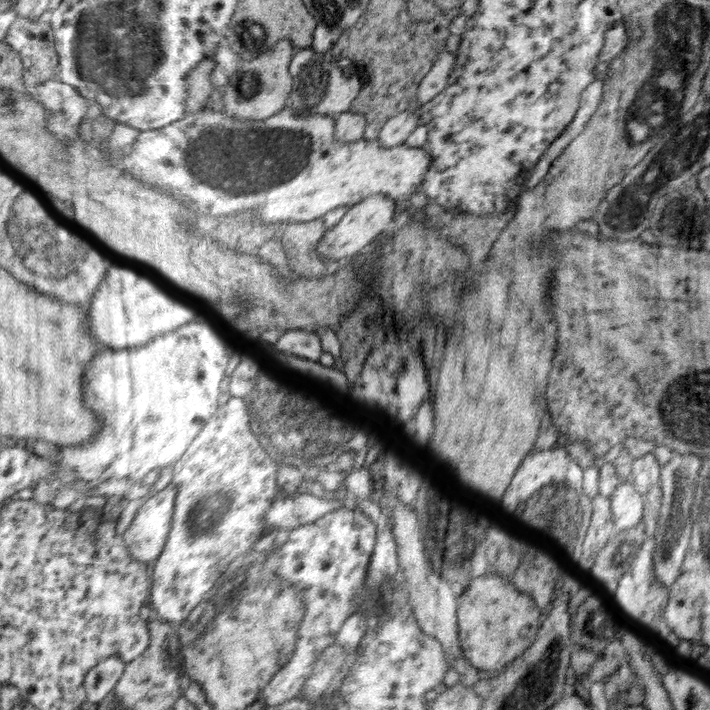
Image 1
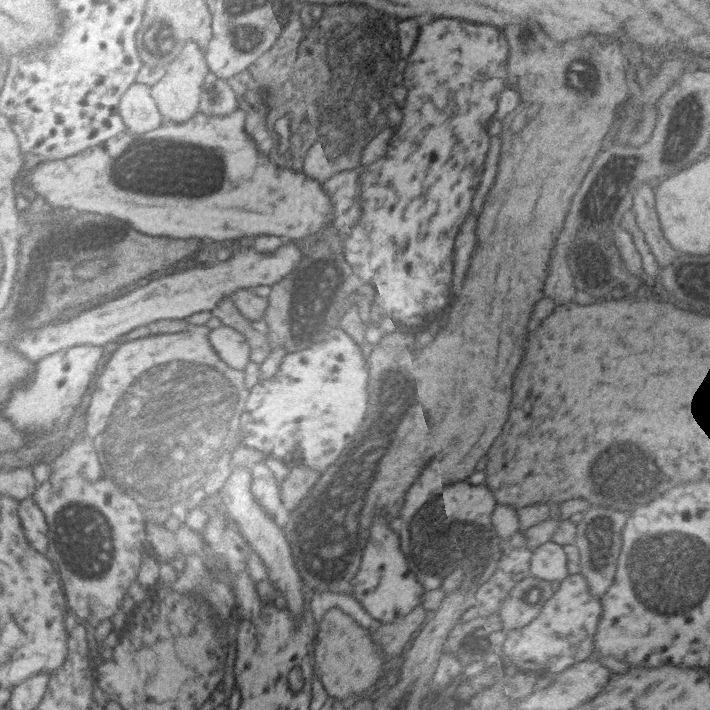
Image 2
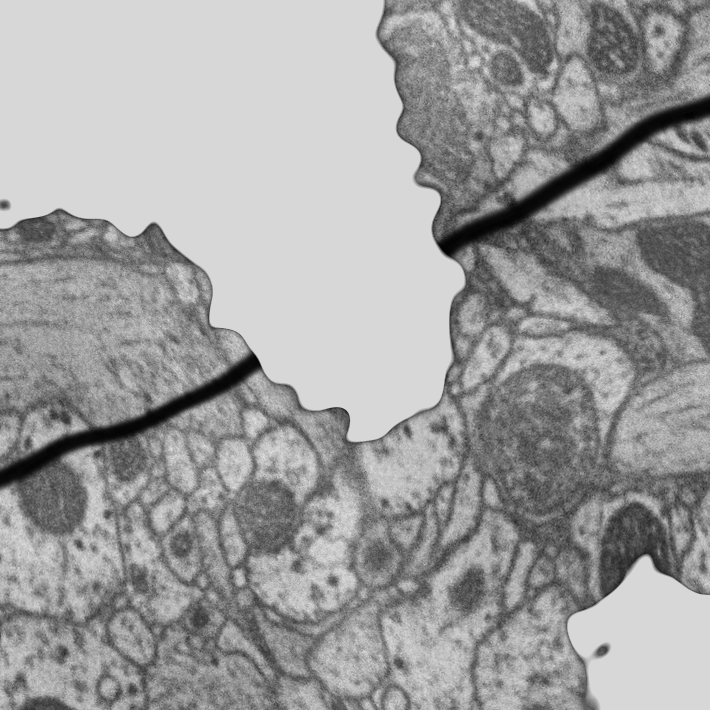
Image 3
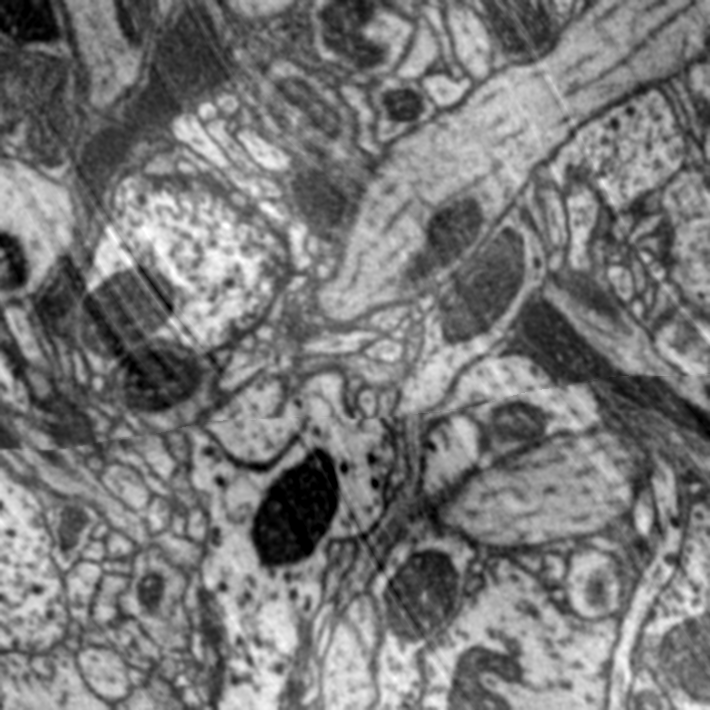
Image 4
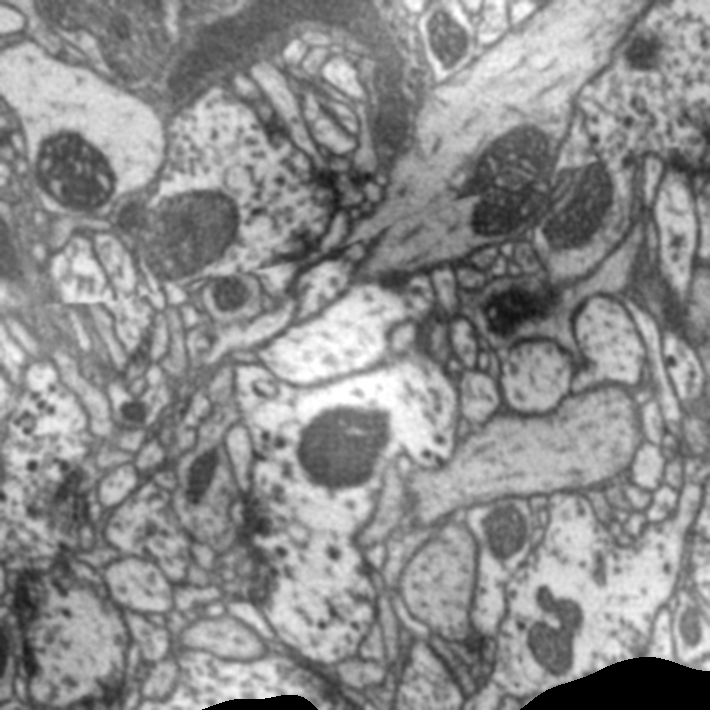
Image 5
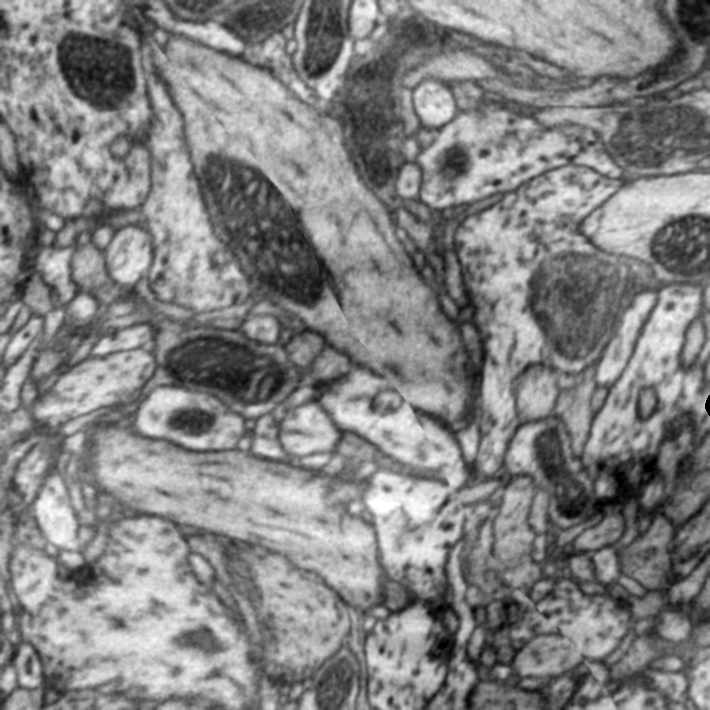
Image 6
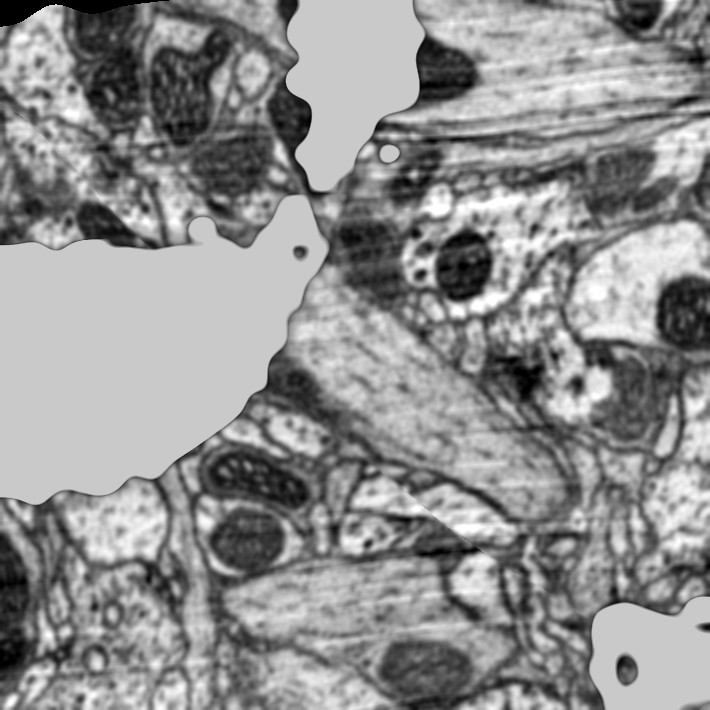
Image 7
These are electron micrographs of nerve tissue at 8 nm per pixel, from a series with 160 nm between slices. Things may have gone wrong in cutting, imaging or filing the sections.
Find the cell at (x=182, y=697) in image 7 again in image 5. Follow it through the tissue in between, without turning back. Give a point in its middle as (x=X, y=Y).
(x=646, y=472)

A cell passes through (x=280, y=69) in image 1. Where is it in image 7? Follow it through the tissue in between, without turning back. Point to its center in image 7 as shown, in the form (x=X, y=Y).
(x=250, y=71)

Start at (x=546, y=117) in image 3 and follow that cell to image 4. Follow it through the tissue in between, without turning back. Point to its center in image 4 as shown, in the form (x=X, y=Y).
(x=449, y=93)

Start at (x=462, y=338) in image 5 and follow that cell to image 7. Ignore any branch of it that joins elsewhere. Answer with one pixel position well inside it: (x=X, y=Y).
(x=361, y=535)

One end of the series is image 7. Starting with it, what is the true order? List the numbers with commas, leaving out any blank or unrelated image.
7, 6, 5, 4, 3, 2, 1

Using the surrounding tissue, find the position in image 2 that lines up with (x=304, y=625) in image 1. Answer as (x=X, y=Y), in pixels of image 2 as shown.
(x=205, y=664)

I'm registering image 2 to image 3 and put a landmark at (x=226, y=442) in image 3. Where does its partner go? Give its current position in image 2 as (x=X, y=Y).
(x=512, y=499)

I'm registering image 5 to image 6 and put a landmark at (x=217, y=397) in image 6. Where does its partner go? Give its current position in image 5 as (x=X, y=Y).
(x=528, y=340)

